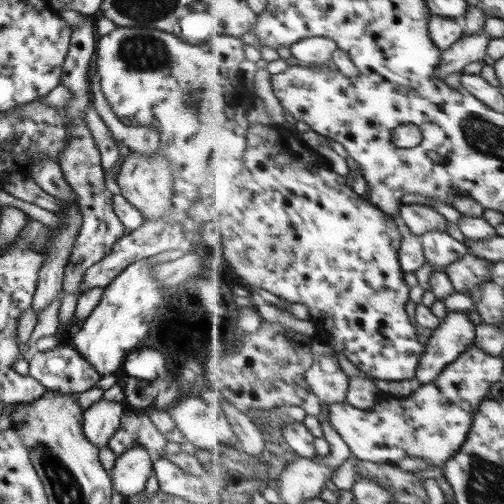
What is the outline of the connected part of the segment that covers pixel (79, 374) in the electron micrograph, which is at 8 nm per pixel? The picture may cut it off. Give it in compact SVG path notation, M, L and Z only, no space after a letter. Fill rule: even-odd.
M64 344L46 352L31 353L29 361L29 378L35 379L47 391L62 394L80 394L96 386L100 376L91 364L71 345Z

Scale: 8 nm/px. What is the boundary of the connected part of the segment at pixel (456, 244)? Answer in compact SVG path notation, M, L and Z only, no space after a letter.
M443 230L424 233L422 238L427 261L436 271L446 271L470 253L470 248L464 242Z

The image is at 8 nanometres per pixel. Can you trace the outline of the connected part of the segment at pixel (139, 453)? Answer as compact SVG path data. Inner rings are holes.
M134 443L126 452L119 454L110 470L113 490L118 499L132 497L144 491L152 471L150 455L140 443Z

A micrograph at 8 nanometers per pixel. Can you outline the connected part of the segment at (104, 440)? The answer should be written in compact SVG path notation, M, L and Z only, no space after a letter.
M101 399L83 411L83 431L94 446L108 446L113 434L120 429L120 418L125 414L123 405L122 402Z

